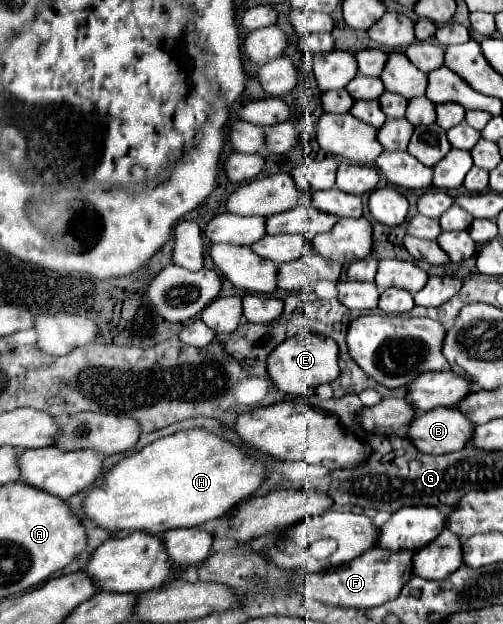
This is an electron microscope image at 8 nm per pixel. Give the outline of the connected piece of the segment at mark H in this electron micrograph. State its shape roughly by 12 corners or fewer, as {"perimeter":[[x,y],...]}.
{"perimeter":[[206,429],[120,459],[84,497],[98,527],[224,517],[260,461]]}

